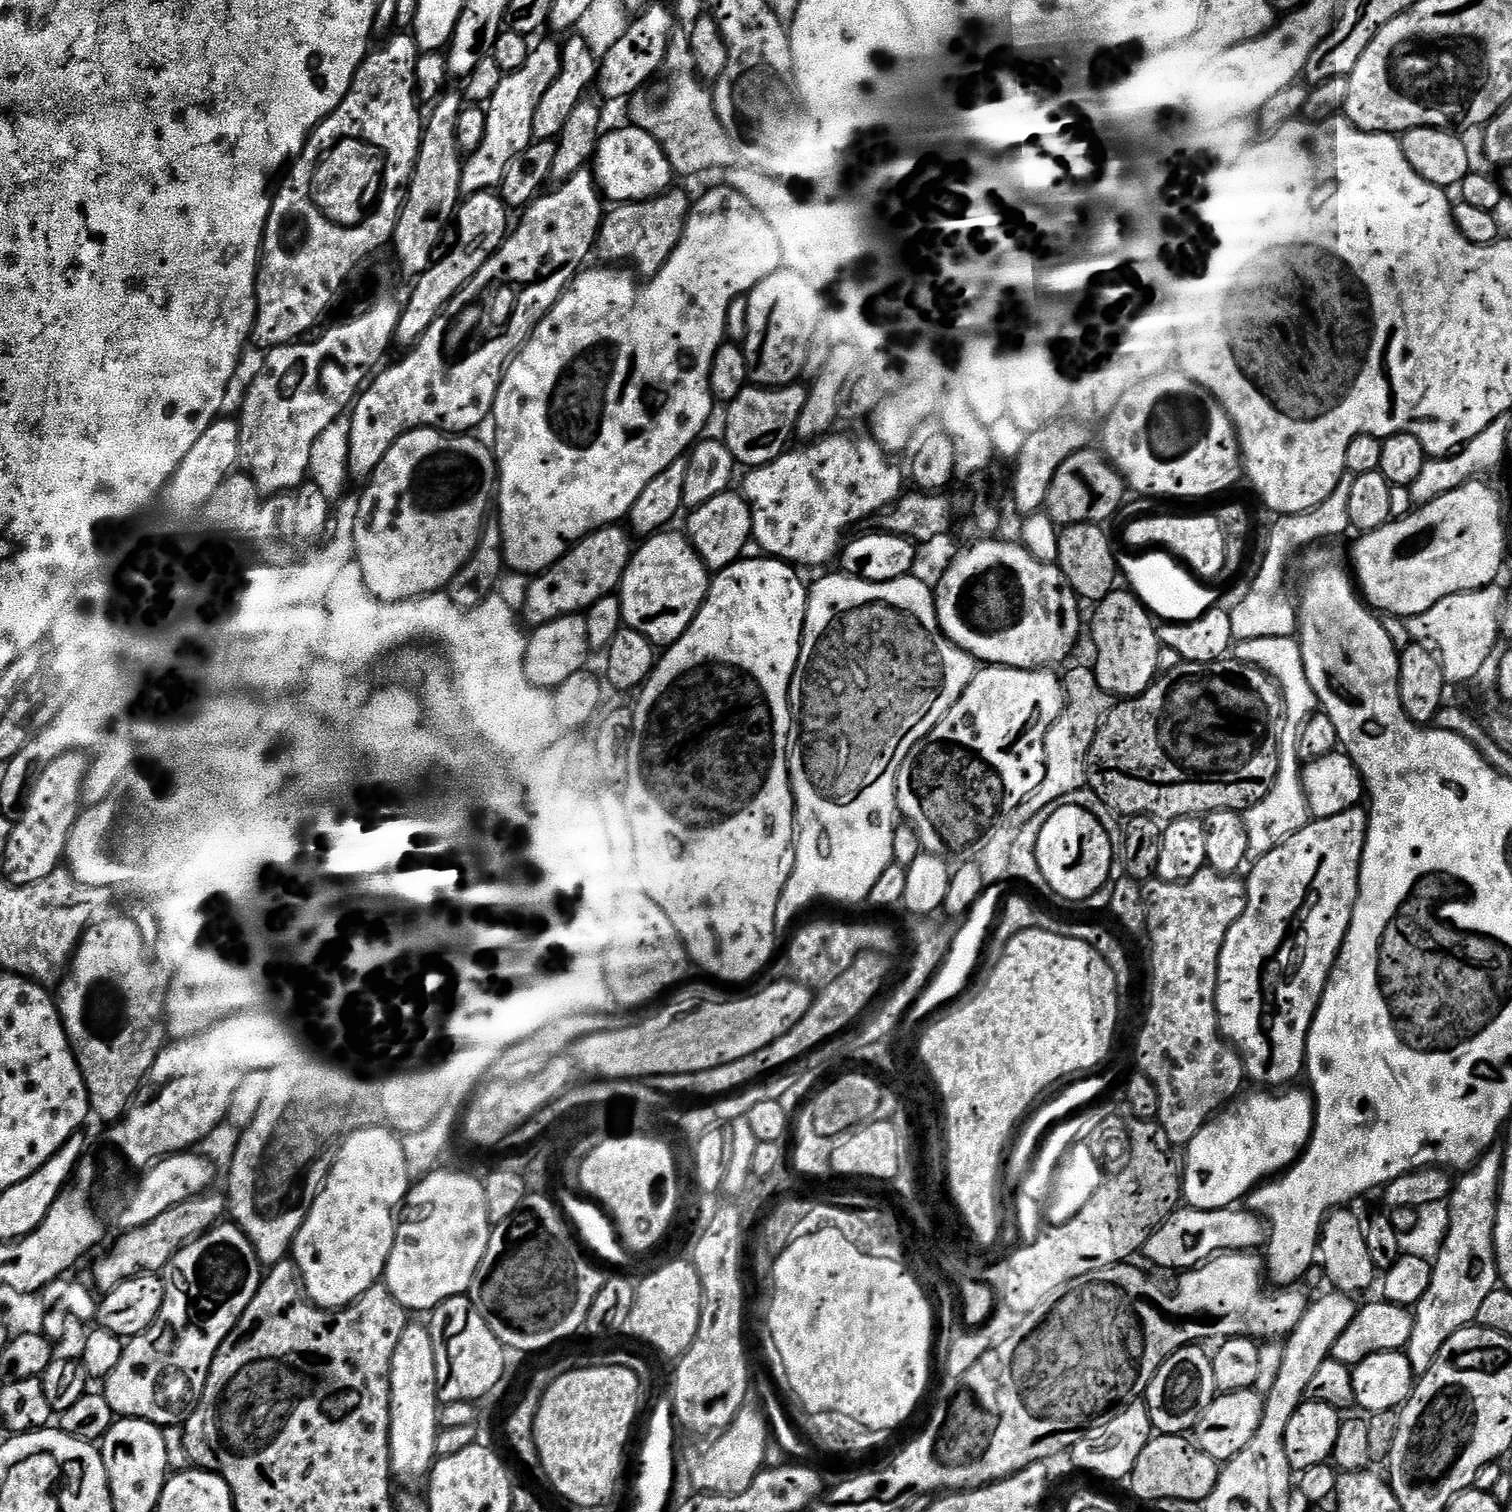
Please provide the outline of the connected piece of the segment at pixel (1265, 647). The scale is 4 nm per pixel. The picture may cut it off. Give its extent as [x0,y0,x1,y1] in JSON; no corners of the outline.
[1233,637,1319,862]

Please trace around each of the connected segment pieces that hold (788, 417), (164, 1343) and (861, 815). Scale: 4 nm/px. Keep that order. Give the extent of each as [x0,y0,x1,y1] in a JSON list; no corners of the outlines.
[[722,382,808,470],[102,1222,262,1425],[776,574,978,929]]

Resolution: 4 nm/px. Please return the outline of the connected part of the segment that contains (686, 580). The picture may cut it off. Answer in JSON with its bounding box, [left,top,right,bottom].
[618,530,708,646]

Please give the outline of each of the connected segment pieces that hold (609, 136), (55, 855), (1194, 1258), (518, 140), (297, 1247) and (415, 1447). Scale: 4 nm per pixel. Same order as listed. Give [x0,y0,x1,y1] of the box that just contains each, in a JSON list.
[[594,126,673,205],[2,750,90,884],[1142,1206,1269,1270],[461,40,560,193],[290,1126,410,1308],[390,1326,438,1484]]

